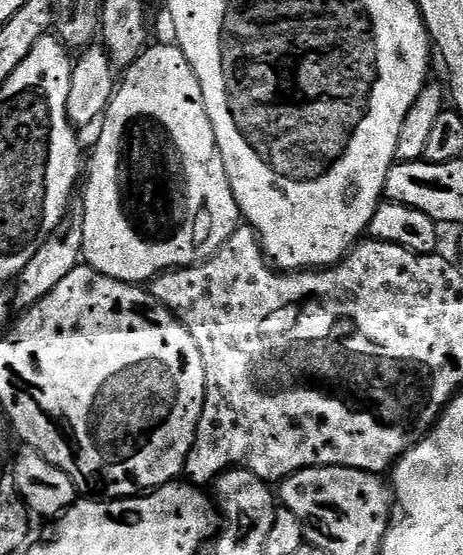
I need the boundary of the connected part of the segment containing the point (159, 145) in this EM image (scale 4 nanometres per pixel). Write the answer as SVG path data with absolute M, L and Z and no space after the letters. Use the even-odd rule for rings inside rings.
M173 43L170 44L158 44L155 46L147 47L146 51L138 57L138 61L135 64L131 64L129 68L125 69L123 78L121 77L120 83L117 85L114 97L110 99L110 104L106 108L106 115L101 121L100 129L102 133L98 136L98 141L94 144L94 153L89 153L88 156L88 175L84 180L84 188L86 184L86 200L82 204L82 213L84 214L84 246L82 247L82 254L85 263L91 268L95 268L100 274L104 274L108 278L113 280L123 280L126 284L137 285L139 282L149 282L154 279L160 272L167 271L172 268L188 268L191 264L201 264L202 261L210 259L215 252L220 250L220 246L224 246L224 242L233 234L233 232L240 227L240 213L238 211L238 203L236 198L232 194L232 186L228 182L228 174L224 170L224 162L222 161L222 155L218 149L218 143L216 142L216 134L212 130L212 122L208 118L208 110L204 106L204 94L200 90L200 82L196 78L196 74L192 70L192 66L188 62L188 58L184 58L182 51L177 48Z

